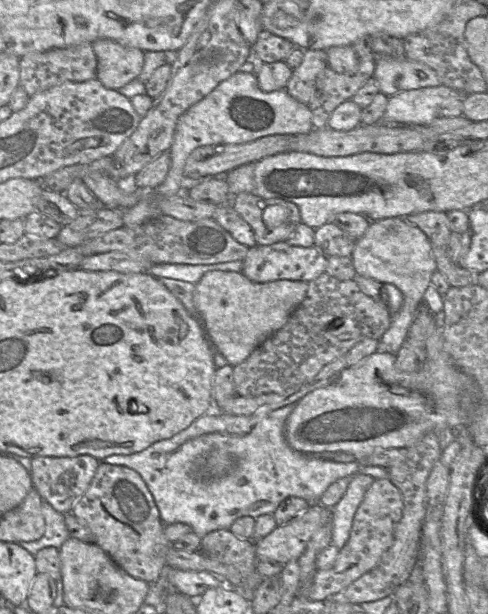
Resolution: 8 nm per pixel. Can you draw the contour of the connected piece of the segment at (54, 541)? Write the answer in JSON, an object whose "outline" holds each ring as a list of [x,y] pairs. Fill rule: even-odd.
{"outline":[[[42,501],[42,515],[45,522],[43,536],[35,541],[18,543],[33,556],[36,555],[39,550],[46,547],[59,549],[62,544],[70,538],[65,525],[65,514],[56,511],[49,503]]]}

